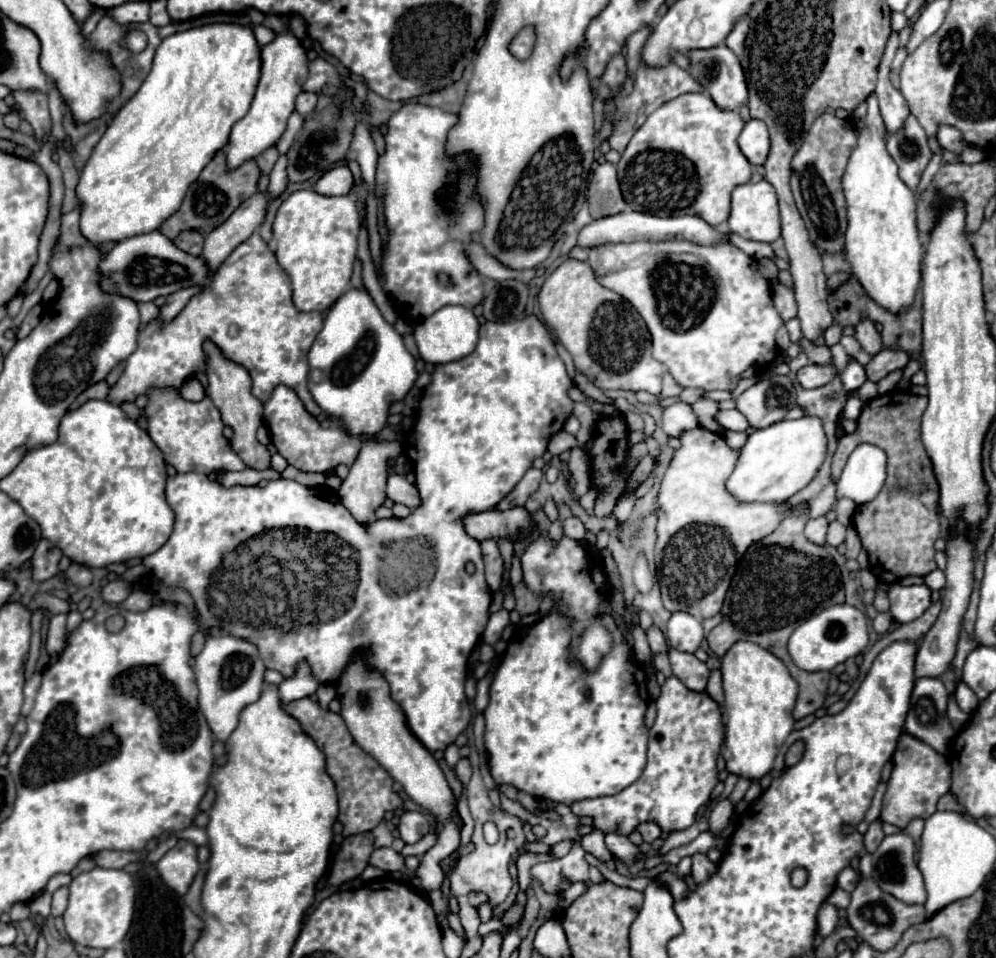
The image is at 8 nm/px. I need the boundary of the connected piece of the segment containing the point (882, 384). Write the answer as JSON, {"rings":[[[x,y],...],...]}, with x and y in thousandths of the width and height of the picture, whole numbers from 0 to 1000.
{"rings":[[[904,385],[898,387],[898,389],[892,389],[886,398],[882,398],[882,410],[884,410],[884,412],[894,410],[894,408],[900,404],[900,400],[902,400],[904,394],[906,394],[906,387],[904,387]]]}

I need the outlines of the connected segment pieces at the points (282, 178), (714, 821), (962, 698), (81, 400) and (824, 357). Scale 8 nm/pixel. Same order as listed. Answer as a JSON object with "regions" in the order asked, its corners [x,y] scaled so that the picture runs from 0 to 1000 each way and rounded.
{"regions":[[[[283,162],[279,168],[277,168],[277,172],[275,172],[275,176],[273,176],[273,181],[271,181],[271,193],[269,193],[269,204],[271,204],[271,208],[274,209],[287,197],[287,191],[289,191],[289,185],[287,185],[287,170],[289,170],[289,166],[287,166],[287,162]]],[[[731,834],[727,836],[721,836],[719,842],[715,844],[713,849],[713,870],[715,872],[721,872],[725,870],[725,865],[729,865],[729,861],[733,859],[733,853],[737,851],[737,842]]],[[[968,711],[962,713],[958,728],[960,728],[962,738],[964,738],[966,742],[970,742],[970,744],[976,744],[976,742],[982,738],[982,728],[978,725],[978,721],[976,721]]],[[[100,398],[100,400],[96,400],[96,402],[90,402],[84,410],[80,410],[80,412],[76,414],[76,419],[74,419],[74,423],[70,423],[70,427],[78,427],[80,423],[84,423],[84,421],[90,419],[90,416],[106,416],[108,408],[110,408],[110,404],[106,402],[106,398]]],[[[805,354],[803,356],[809,373],[815,377],[815,379],[835,379],[835,371],[833,371],[833,364],[829,360],[817,360],[815,356],[811,354]]]]}

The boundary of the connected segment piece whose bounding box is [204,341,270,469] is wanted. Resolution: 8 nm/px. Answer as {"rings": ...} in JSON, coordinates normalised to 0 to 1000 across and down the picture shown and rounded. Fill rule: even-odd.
{"rings":[[[205,356],[205,371],[207,371],[207,394],[209,394],[209,414],[215,419],[215,423],[223,431],[223,439],[235,448],[233,456],[233,469],[239,473],[239,477],[253,490],[269,490],[271,487],[271,473],[269,469],[257,458],[257,448],[263,444],[263,421],[253,412],[253,396],[251,389],[227,375],[223,366],[213,358]]]}

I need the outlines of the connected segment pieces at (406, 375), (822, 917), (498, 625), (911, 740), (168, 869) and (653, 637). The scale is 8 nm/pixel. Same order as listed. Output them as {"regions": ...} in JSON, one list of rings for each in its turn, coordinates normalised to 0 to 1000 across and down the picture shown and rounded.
{"regions":[[[[365,300],[349,302],[331,320],[309,379],[309,408],[323,429],[345,442],[351,454],[376,456],[388,444],[392,421],[406,416],[420,394],[404,350],[384,331]]],[[[827,943],[823,945],[821,949],[821,974],[825,978],[831,978],[841,966],[841,949],[833,943]]],[[[498,638],[498,640],[494,640],[494,644],[492,644],[492,648],[490,648],[490,652],[488,652],[488,659],[486,659],[486,663],[484,663],[484,667],[502,667],[504,665],[504,659],[506,659],[506,654],[512,650],[512,646],[510,646],[510,638]]],[[[906,765],[896,794],[898,794],[898,803],[892,815],[892,824],[888,828],[884,855],[890,855],[890,859],[908,865],[918,853],[930,855],[940,847],[942,834],[954,826],[954,799],[948,788],[946,790],[940,788],[940,784],[934,782],[934,778],[922,773],[912,765]]],[[[181,876],[179,882],[157,901],[157,909],[171,928],[175,928],[179,934],[185,934],[199,909],[197,882]]],[[[655,652],[655,654],[649,657],[649,665],[651,665],[651,671],[653,671],[655,682],[669,682],[669,680],[671,680],[669,667],[667,667],[665,659],[663,659],[659,652]]]]}

